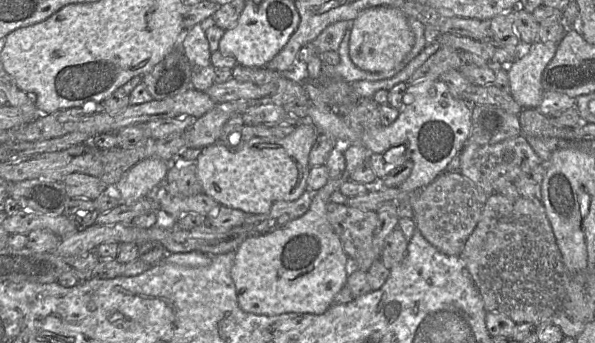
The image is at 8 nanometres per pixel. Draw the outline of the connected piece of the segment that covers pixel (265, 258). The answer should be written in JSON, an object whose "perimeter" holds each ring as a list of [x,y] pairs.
{"perimeter":[[[342,145],[346,167],[338,179],[329,179],[318,191],[314,192],[308,211],[280,229],[247,238],[235,251],[231,267],[231,277],[236,287],[239,307],[246,313],[262,316],[291,314],[320,315],[327,312],[335,295],[345,286],[350,272],[350,261],[342,243],[327,218],[327,204],[334,191],[350,179],[351,173],[369,157],[369,151],[362,145]]]}

